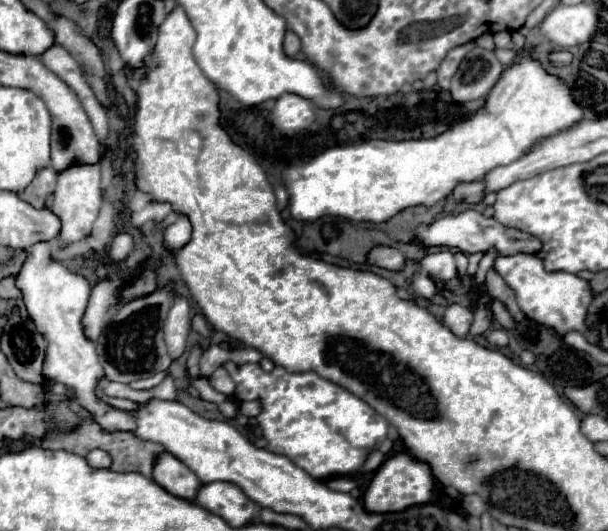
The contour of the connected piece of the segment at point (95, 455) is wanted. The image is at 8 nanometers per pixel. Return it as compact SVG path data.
M91 450L91 452L85 456L85 460L87 460L87 464L89 464L91 468L109 468L109 462L111 462L109 454L105 454L103 450Z

